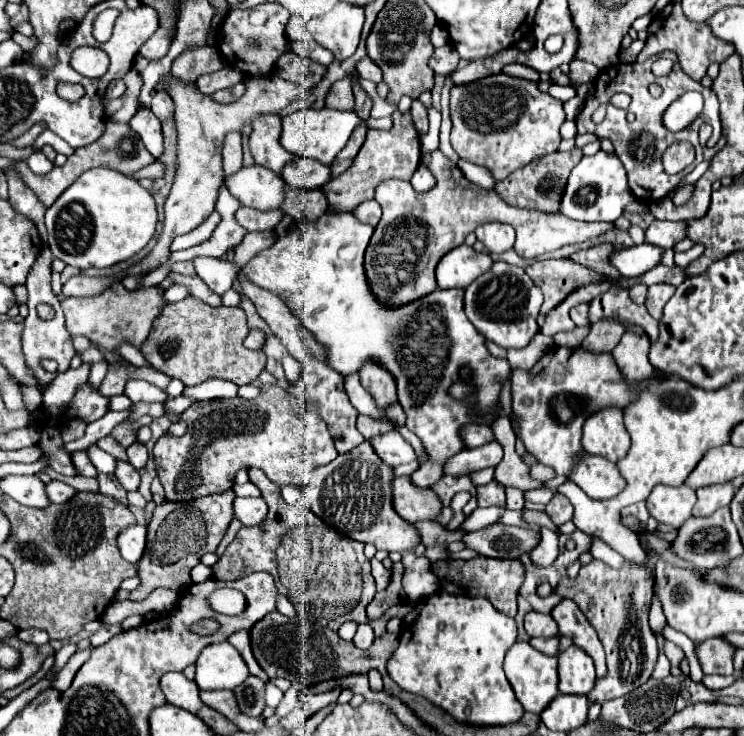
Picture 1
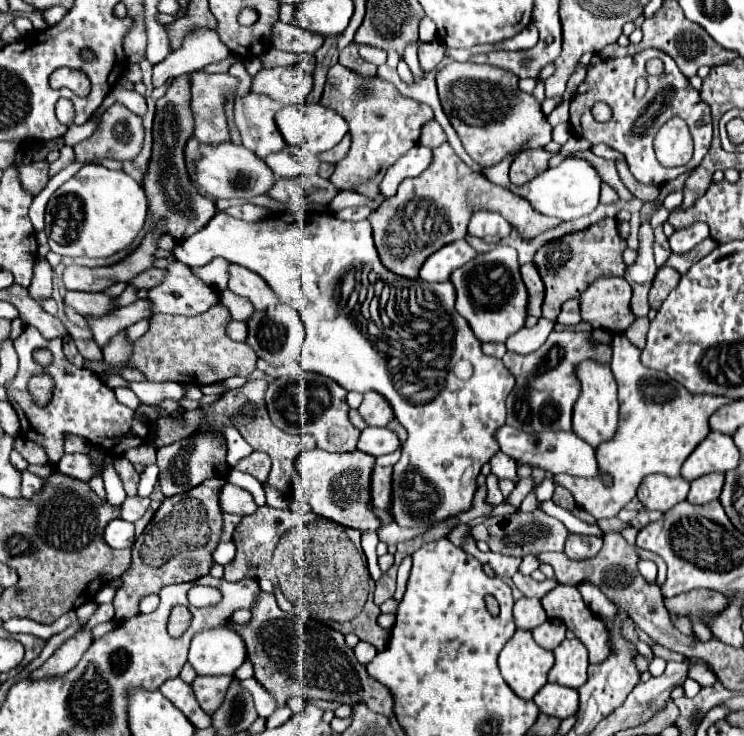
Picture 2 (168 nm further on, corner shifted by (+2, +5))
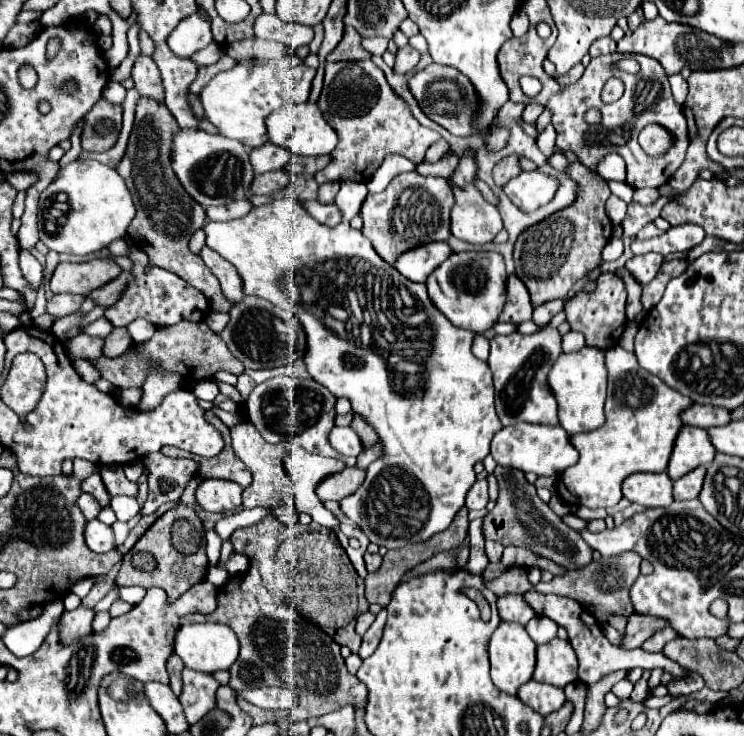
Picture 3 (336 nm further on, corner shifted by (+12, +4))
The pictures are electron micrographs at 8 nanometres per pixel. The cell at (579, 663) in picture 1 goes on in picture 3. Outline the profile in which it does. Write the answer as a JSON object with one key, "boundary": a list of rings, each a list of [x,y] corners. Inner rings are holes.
{"boundary":[[[554,638],[548,644],[540,644],[536,650],[536,670],[534,680],[546,682],[552,686],[564,688],[566,684],[574,682],[578,668],[576,654],[568,640]]]}

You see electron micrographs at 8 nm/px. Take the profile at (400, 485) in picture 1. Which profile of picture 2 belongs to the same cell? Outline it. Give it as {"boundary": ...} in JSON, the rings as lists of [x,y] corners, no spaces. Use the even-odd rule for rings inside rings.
{"boundary":[[[376,467],[372,475],[372,505],[376,509],[390,509],[392,495],[392,467]]]}

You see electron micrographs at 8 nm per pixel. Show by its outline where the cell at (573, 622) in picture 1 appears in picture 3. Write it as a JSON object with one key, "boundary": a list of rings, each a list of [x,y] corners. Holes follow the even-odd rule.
{"boundary":[[[530,590],[524,594],[524,600],[532,606],[532,610],[536,614],[548,616],[552,620],[558,622],[558,626],[568,630],[568,640],[578,656],[578,680],[586,682],[586,684],[594,684],[600,678],[604,678],[604,674],[612,674],[616,670],[632,670],[632,668],[642,668],[642,670],[652,670],[652,668],[662,668],[674,676],[686,676],[688,672],[678,666],[676,662],[670,662],[670,658],[666,658],[662,652],[652,654],[652,652],[644,652],[642,648],[634,648],[634,650],[622,650],[614,644],[610,644],[604,634],[600,624],[596,622],[594,614],[588,612],[584,606],[580,606],[580,602],[572,600],[572,598],[564,598],[564,596],[556,596],[556,594],[540,594],[536,590]]]}

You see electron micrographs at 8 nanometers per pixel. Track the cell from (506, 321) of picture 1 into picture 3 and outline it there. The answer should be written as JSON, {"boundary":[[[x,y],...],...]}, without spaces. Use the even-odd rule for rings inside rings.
{"boundary":[[[452,252],[448,260],[444,260],[430,276],[426,290],[428,296],[432,298],[432,304],[458,328],[468,328],[476,334],[492,328],[498,322],[498,314],[504,308],[506,302],[506,270],[504,270],[504,260],[496,252]]]}

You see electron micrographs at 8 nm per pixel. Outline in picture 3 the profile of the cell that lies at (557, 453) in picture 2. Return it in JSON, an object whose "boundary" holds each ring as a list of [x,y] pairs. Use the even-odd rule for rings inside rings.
{"boundary":[[[516,424],[502,428],[492,438],[490,454],[500,466],[512,466],[522,472],[534,472],[536,476],[556,476],[556,472],[566,470],[578,460],[576,448],[572,448],[568,434],[560,426],[536,426],[536,424]]]}

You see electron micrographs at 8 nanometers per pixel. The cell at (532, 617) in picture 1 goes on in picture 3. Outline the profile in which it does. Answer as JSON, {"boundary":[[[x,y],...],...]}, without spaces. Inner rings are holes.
{"boundary":[[[504,594],[496,600],[496,606],[498,606],[500,618],[508,622],[526,624],[534,616],[534,610],[524,602],[520,594]]]}

